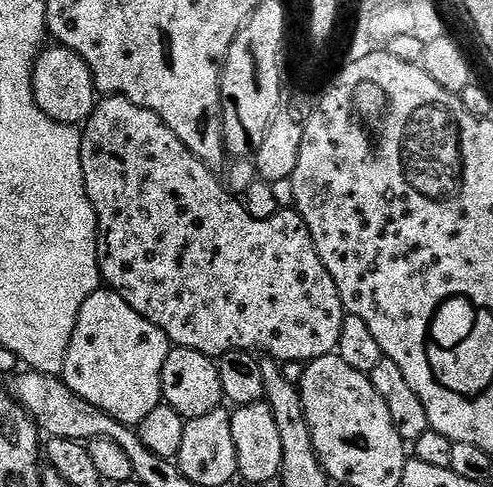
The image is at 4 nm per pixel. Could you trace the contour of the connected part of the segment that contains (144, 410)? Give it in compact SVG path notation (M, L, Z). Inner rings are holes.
M88 292L75 317L75 326L71 329L67 351L61 362L61 381L69 392L92 410L100 409L105 416L112 417L123 425L135 427L160 404L159 372L163 358L169 352L169 342L157 326L150 325L143 317L137 316L117 297L102 292Z

